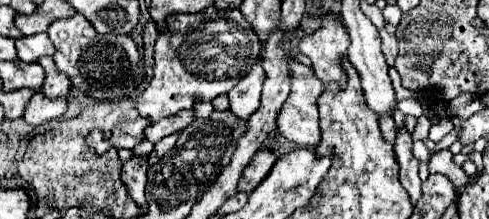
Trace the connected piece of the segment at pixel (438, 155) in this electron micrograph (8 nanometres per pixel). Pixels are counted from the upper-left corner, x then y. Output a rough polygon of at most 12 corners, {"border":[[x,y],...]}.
{"border":[[439,150],[429,160],[429,174],[445,172],[449,180],[457,180],[463,188],[467,176],[453,162],[451,150]]}

